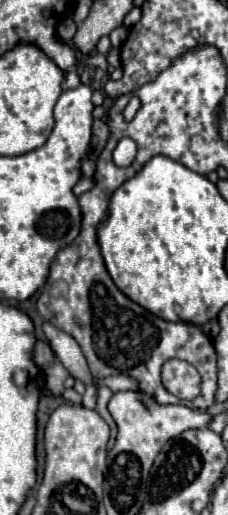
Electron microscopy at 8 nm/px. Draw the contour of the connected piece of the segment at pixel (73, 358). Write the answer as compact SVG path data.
M43 323L43 333L45 333L51 349L57 353L61 365L69 371L69 375L73 375L75 379L85 383L87 389L85 389L85 395L83 395L83 407L95 409L97 385L95 385L95 379L93 379L93 375L87 367L87 361L85 361L81 347L75 343L75 339L71 335L53 327L51 323Z

